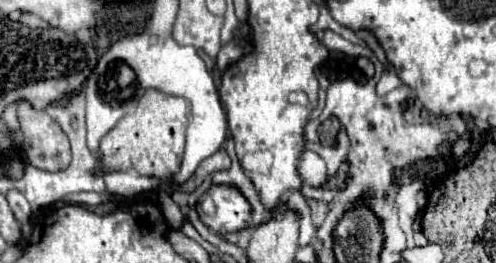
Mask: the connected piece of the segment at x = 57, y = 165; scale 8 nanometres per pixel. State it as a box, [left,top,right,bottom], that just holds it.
[17,100,71,172]

